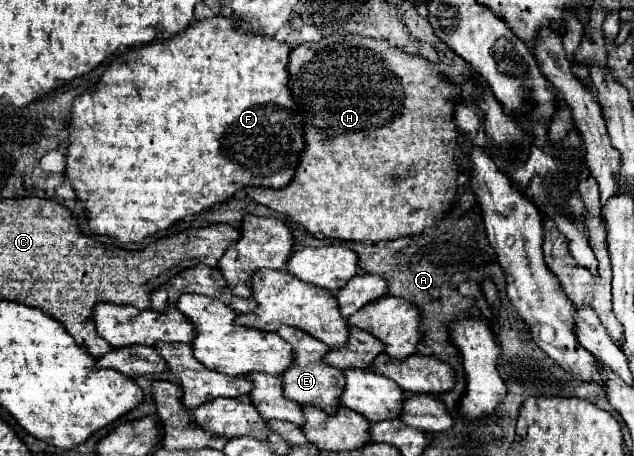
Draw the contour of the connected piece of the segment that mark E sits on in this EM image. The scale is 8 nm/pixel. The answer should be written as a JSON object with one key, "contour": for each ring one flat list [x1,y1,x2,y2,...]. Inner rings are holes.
{"contour":[[279,326,277,334,293,346,293,362,281,374,285,398,297,402,299,406,309,404,309,406,317,406,317,408,325,410,327,414,335,414,335,406,339,406,339,394,343,392,343,386,345,386,345,378,343,378,341,370,331,368,323,362,323,354,329,352,329,348,323,342,315,340,313,336,305,334,299,328,293,328,293,326]]}

